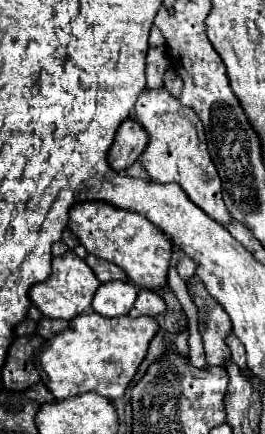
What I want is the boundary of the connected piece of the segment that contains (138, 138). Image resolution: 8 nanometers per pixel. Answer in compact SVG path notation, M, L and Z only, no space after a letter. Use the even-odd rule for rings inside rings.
M126 119L118 131L116 131L116 139L108 151L108 163L114 171L124 171L126 167L130 167L142 153L142 149L148 145L148 137L144 127L134 121L134 119Z

